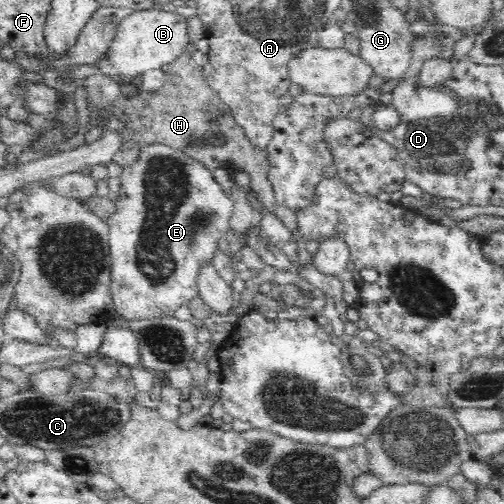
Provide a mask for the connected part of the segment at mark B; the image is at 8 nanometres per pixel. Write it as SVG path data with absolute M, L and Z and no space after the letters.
M161 8L134 11L115 28L114 40L102 59L95 66L106 77L118 84L138 83L141 74L150 69L170 65L182 53L188 52L186 18L178 13L163 11Z

